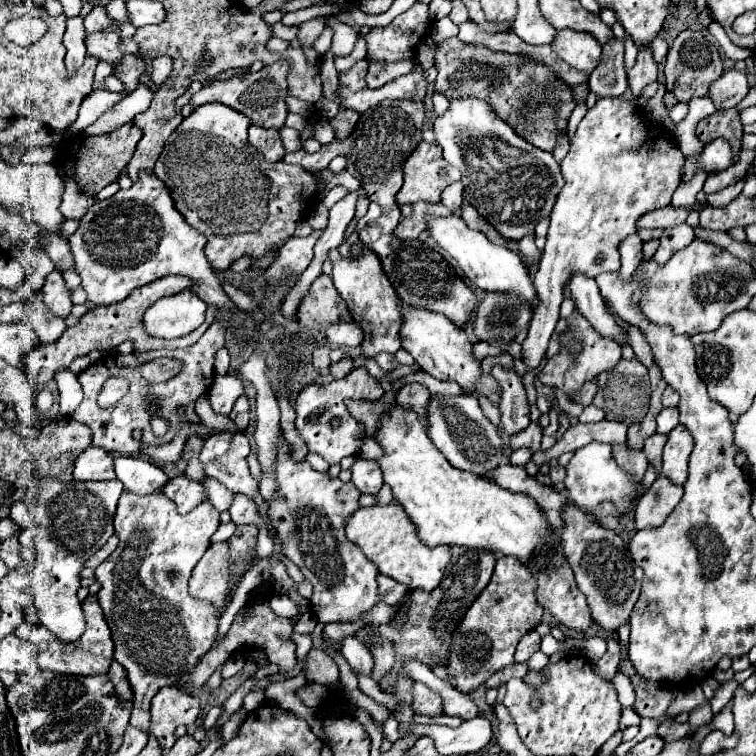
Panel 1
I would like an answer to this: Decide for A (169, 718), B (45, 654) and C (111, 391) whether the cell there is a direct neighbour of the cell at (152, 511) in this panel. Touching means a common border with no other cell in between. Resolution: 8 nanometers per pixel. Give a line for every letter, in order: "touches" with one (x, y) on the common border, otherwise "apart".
A: touches (151, 701)
B: touches (107, 626)
C: apart

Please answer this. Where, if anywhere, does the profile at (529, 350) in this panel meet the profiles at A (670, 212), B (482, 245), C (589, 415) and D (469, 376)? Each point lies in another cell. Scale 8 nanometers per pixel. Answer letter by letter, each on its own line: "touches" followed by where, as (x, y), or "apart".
A: touches (648, 212)
B: touches (535, 292)
C: apart
D: apart

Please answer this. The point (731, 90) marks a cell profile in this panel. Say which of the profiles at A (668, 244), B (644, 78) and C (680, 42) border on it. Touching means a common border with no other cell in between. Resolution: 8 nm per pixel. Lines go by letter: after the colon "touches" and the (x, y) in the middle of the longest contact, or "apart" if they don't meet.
A: apart
B: apart
C: touches (713, 81)

